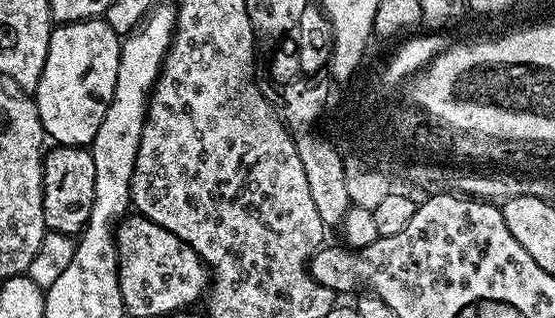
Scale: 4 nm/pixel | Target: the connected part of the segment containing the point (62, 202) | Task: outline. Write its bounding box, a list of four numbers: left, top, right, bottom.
[43,145,95,234]

